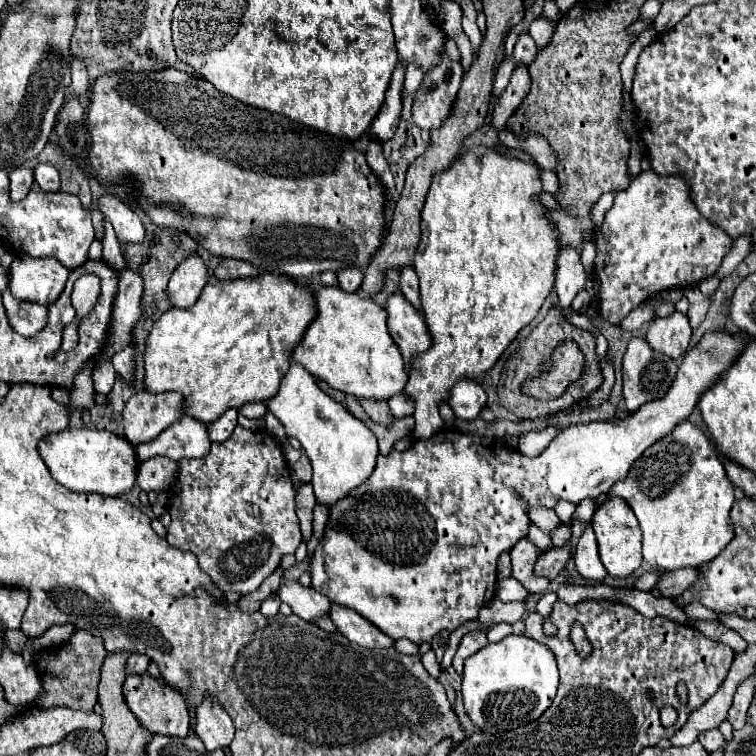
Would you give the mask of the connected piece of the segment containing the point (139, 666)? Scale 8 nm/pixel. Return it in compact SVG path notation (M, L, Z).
M132 654L128 658L128 664L126 664L126 676L134 676L134 674L144 674L146 668L148 668L150 660L144 656L144 654Z

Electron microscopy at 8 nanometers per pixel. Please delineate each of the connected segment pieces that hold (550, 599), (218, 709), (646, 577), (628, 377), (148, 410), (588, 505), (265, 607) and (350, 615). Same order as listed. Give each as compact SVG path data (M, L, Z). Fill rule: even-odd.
M546 592L540 600L538 600L538 606L536 606L536 610L542 614L542 616L548 616L550 612L552 612L552 606L554 606L554 602L558 600L558 596L554 594L554 592Z
M206 698L206 702L202 702L202 706L196 710L194 734L204 742L208 752L214 752L216 748L230 746L234 738L234 724L222 706Z
M646 572L640 576L640 580L636 582L634 588L640 588L640 590L652 590L656 584L658 584L658 578L660 578L660 572Z
M634 338L628 344L622 366L624 366L624 402L630 412L636 412L642 404L646 404L650 400L658 400L668 392L668 388L676 376L678 362L664 358L664 354L654 354L654 350L650 350L646 340Z
M138 392L132 396L122 410L124 436L130 444L142 444L156 438L166 426L182 418L178 410L182 402L180 394L150 394Z
M586 498L586 500L582 500L582 502L578 504L572 520L592 520L592 514L596 512L596 508L598 508L596 502L594 502L592 498Z
M268 596L268 598L262 602L260 612L262 612L264 616L272 618L272 616L278 614L278 608L280 608L280 598L278 598L278 596Z
M332 604L328 618L334 622L338 632L342 632L346 638L350 638L350 642L358 646L390 648L394 644L392 638L386 638L386 634L382 634L376 626L370 626L370 622L366 622L358 612L346 606Z

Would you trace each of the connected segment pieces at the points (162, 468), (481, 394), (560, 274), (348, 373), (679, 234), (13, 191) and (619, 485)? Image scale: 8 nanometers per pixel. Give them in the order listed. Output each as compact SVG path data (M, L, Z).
M154 456L140 464L138 486L144 492L152 492L152 490L164 492L174 484L176 476L178 476L178 462L164 456Z
M460 382L450 392L448 404L454 410L458 420L472 422L486 408L486 400L488 400L488 396L486 396L486 392L484 392L484 388L480 384L476 384L476 382Z
M562 250L556 268L556 292L562 308L568 308L576 294L586 288L586 272L580 262L580 254L576 250Z
M320 286L314 290L314 298L316 316L302 340L292 348L292 362L302 364L328 386L358 398L388 400L394 394L400 394L408 382L408 370L386 330L386 310L368 296L350 294L338 286Z
M654 170L640 172L632 178L630 188L616 194L614 206L606 212L602 226L594 232L596 260L594 260L594 282L598 286L598 312L608 324L620 326L622 320L646 302L650 296L666 292L670 288L682 288L696 284L708 276L714 276L722 258L732 248L732 238L718 230L694 208L686 182L678 176L658 176Z
M16 168L10 172L10 198L12 200L22 200L30 186L34 182L34 170L30 168Z
M688 420L680 422L670 436L658 440L632 464L628 478L624 482L616 482L608 490L608 498L616 496L634 510L642 528L643 559L654 570L670 572L678 568L706 564L716 558L732 540L730 508L734 504L734 486L726 478L724 464L718 460L710 438Z

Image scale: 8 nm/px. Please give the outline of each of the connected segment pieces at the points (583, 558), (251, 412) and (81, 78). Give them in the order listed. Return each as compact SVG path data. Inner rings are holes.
M590 526L586 528L586 532L582 534L582 538L576 546L574 564L576 564L578 574L588 578L588 580L602 580L606 576L606 568L600 562L596 538L594 538L594 532L592 532Z
M262 402L248 403L239 409L239 413L249 419L259 419L264 416L266 406Z
M72 56L72 90L78 96L86 96L88 86L90 86L90 78L88 78L86 62L78 56Z

